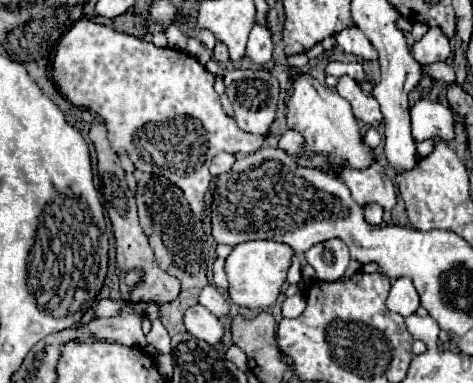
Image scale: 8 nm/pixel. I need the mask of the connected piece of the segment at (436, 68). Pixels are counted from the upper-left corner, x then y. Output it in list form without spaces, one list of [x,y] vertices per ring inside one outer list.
[[[433,64],[431,68],[427,68],[429,76],[437,78],[437,80],[443,80],[447,84],[453,84],[455,82],[455,70],[451,64]]]

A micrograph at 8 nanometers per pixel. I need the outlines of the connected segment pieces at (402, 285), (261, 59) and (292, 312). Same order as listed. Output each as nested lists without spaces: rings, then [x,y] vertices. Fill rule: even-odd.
[[[399,278],[393,282],[389,298],[387,298],[387,308],[391,312],[397,312],[401,316],[413,314],[421,306],[419,294],[409,278]]]
[[[263,24],[253,26],[253,30],[249,34],[249,42],[247,42],[247,56],[257,64],[265,64],[271,60],[271,56],[273,56],[273,34],[267,26],[263,26]]]
[[[297,292],[295,296],[285,298],[285,302],[283,302],[283,316],[285,318],[297,318],[305,310],[305,306],[307,306],[305,296],[301,292]]]

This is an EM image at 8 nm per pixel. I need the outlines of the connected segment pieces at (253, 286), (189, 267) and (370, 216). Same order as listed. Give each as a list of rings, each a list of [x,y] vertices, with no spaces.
[[[255,240],[243,242],[233,248],[233,252],[225,260],[225,272],[229,278],[229,296],[235,304],[251,310],[267,310],[277,296],[281,294],[281,286],[287,278],[287,270],[291,266],[293,248],[273,240]]]
[[[135,170],[137,178],[137,208],[141,228],[149,236],[151,248],[155,252],[157,264],[171,276],[181,280],[179,300],[173,304],[161,304],[161,320],[171,336],[185,330],[183,314],[187,308],[197,304],[199,292],[207,286],[207,250],[205,250],[205,234],[201,228],[201,220],[191,212],[189,202],[183,196],[183,190],[171,184],[165,176],[153,176]]]
[[[371,202],[371,204],[365,206],[365,216],[367,216],[367,222],[371,222],[371,224],[381,224],[381,222],[383,222],[383,208],[381,208],[379,204]]]

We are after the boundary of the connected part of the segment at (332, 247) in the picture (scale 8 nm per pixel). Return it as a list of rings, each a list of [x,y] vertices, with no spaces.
[[[327,240],[323,244],[315,244],[305,252],[307,262],[315,268],[317,280],[335,282],[343,276],[349,264],[349,250],[341,240]]]

